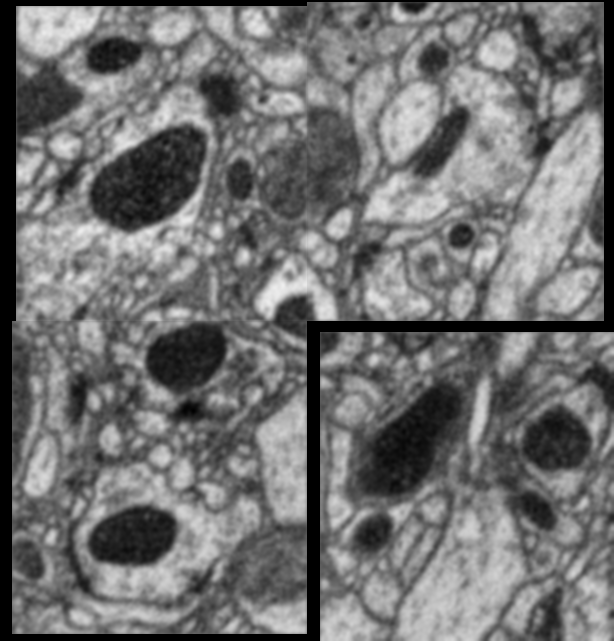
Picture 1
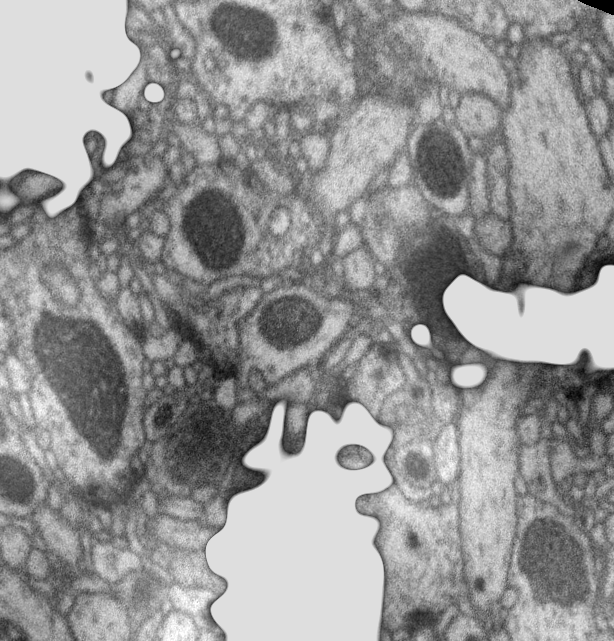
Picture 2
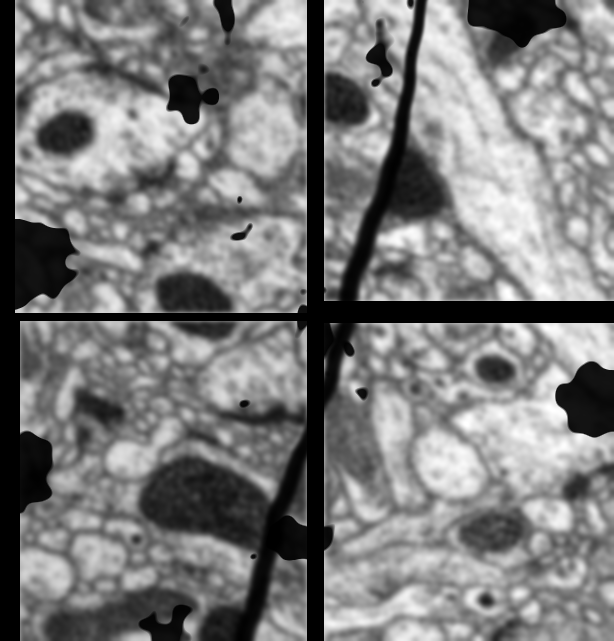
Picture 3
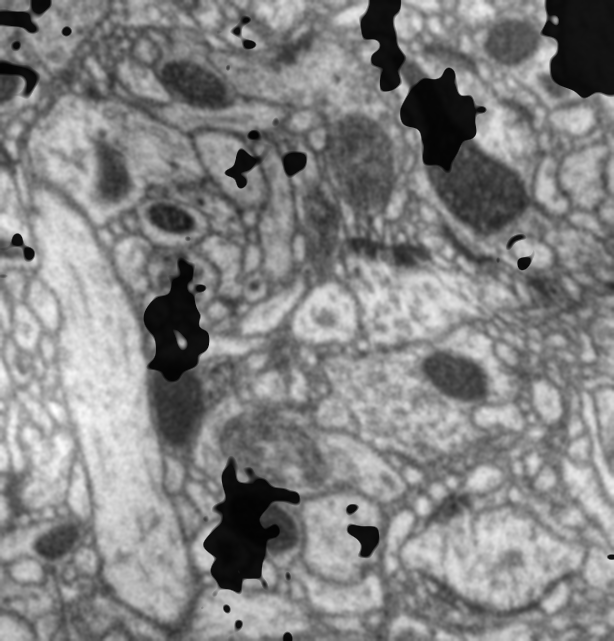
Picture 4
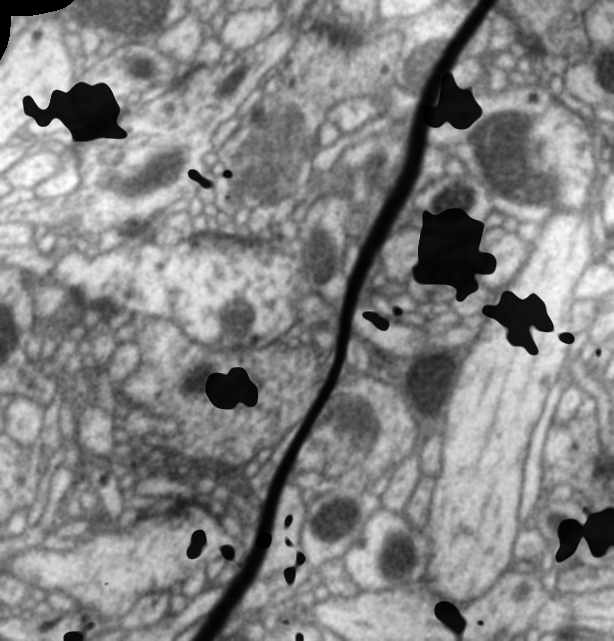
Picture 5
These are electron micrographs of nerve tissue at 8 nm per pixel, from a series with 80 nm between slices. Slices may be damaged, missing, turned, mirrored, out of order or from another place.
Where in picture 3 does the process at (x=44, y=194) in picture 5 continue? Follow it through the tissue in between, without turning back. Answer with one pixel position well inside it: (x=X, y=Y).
(x=135, y=536)

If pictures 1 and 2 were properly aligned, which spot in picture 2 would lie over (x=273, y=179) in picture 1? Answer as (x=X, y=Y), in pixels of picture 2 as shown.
(x=189, y=436)

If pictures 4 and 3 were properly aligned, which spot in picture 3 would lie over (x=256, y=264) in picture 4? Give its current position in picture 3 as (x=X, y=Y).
(x=394, y=352)

